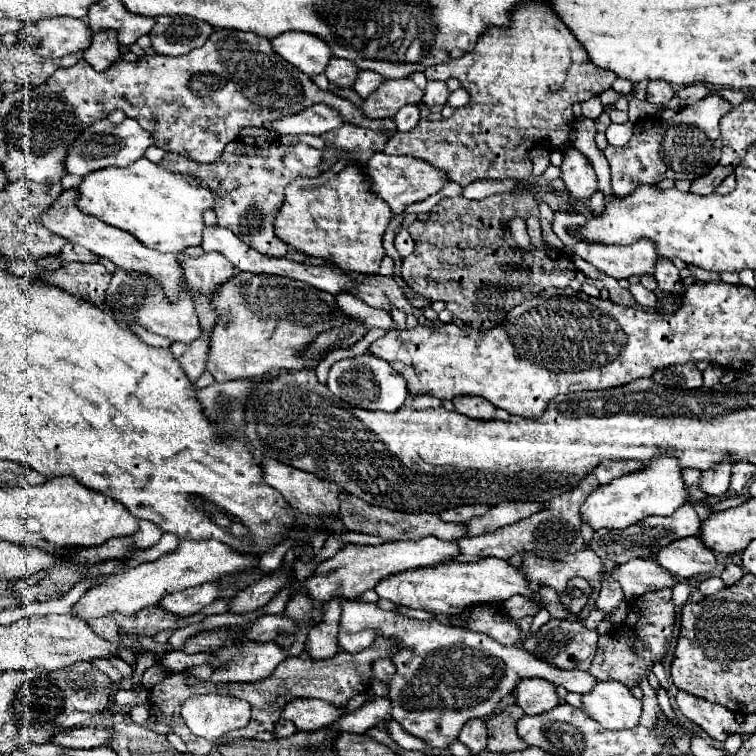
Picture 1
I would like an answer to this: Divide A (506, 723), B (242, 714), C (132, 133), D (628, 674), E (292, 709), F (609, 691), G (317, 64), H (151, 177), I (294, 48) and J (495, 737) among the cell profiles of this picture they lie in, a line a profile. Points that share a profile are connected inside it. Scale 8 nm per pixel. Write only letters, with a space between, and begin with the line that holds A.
A J
B
C
D
E
F
G I
H

